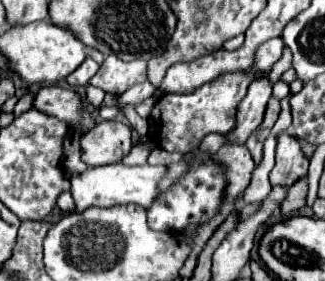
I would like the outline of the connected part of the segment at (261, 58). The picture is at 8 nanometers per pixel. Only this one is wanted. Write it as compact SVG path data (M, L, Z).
M271 39L255 51L255 65L253 69L247 71L233 71L233 73L223 73L215 81L201 85L193 93L163 93L157 101L155 113L149 117L149 137L153 139L155 145L167 149L167 151L179 151L185 153L193 145L197 145L207 133L231 133L237 125L237 107L243 101L249 83L253 81L257 71L266 71L273 67L273 63L281 57L283 53L283 39Z

